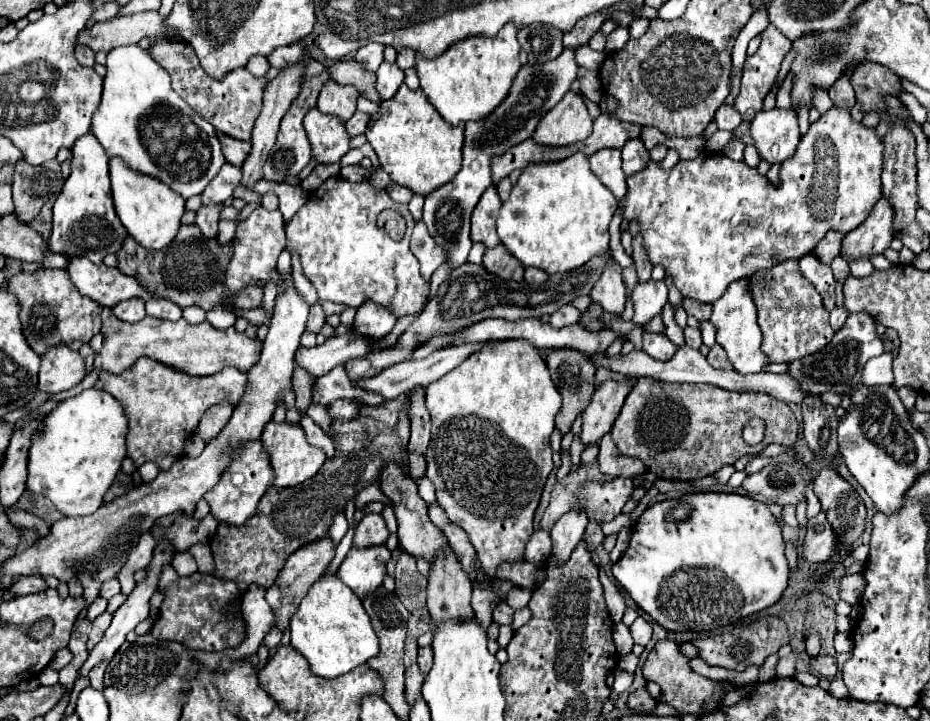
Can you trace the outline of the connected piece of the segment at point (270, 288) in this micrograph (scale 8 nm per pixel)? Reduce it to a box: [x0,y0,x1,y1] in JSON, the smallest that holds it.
[262,281,277,315]

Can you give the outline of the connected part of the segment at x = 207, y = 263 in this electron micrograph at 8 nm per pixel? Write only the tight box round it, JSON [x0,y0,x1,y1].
[117,225,231,311]

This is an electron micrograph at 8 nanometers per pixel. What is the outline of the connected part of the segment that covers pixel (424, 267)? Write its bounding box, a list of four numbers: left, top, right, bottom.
[411,221,445,281]

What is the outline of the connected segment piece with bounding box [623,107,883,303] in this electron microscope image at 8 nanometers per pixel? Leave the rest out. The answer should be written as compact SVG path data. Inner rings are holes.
M833 107L801 137L795 155L781 163L779 185L769 183L767 177L743 161L731 161L721 153L703 151L693 161L679 161L671 171L663 171L659 163L651 161L641 173L627 179L629 191L625 195L623 217L627 221L637 217L651 263L665 267L683 297L713 303L725 293L729 283L751 277L761 269L771 269L787 259L805 257L827 231L845 235L859 227L881 199L881 171L883 141L877 139L873 129L855 123L847 109Z

